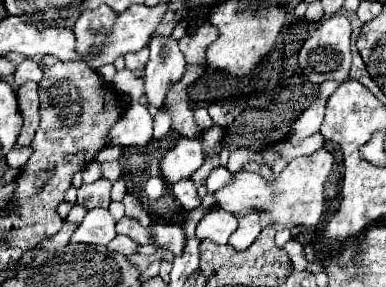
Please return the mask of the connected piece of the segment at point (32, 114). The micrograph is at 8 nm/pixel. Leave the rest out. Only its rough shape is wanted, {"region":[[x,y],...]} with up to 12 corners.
{"region":[[37,83],[17,91],[23,127],[17,147],[29,147],[39,127]]}

